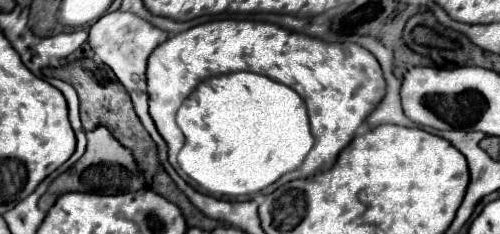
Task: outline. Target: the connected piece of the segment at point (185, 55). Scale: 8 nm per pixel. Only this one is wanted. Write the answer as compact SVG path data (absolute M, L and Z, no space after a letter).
M219 19L219 21L209 21L209 23L203 23L203 25L197 25L189 31L183 31L183 33L171 37L171 39L167 39L163 45L159 45L149 55L147 73L145 73L147 75L147 95L149 95L149 115L153 117L153 123L157 125L159 135L165 139L167 147L169 147L169 163L175 167L175 171L179 171L177 153L181 151L181 147L185 143L183 133L179 131L179 127L175 123L177 109L181 107L185 97L201 81L209 79L213 75L223 75L223 73L233 73L233 71L257 71L265 77L273 77L275 81L285 83L287 87L295 89L307 105L315 145L309 151L303 165L299 169L295 169L293 173L281 177L281 181L277 181L273 185L273 189L287 183L287 181L305 179L305 177L311 177L315 173L331 169L337 161L337 155L353 141L357 127L365 121L365 117L377 107L377 103L385 95L385 77L383 77L381 65L361 45L355 45L355 43L325 43L321 39L307 37L303 33L295 33L295 31L277 27L273 23L261 23L261 21Z

